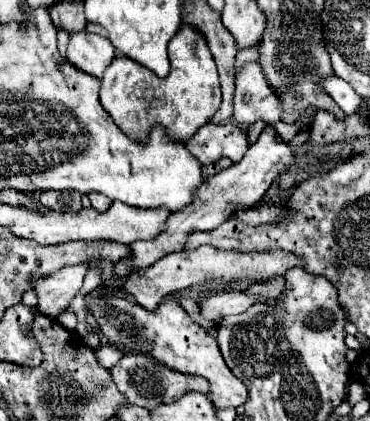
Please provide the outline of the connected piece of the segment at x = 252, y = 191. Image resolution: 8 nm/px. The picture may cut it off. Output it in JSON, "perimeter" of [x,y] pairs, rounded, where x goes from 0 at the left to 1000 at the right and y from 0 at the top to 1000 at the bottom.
{"perimeter":[[[716,304],[711,318],[700,323],[700,333],[662,361],[651,385],[635,385],[614,404],[597,404],[592,413],[581,413],[565,428],[554,428],[549,442],[532,447],[532,456],[527,456],[527,466],[516,475],[516,489],[500,489],[495,499],[462,508],[462,518],[451,523],[451,546],[430,565],[414,565],[408,575],[386,575],[386,570],[354,575],[349,580],[349,594],[354,594],[349,613],[332,613],[332,618],[322,618],[305,632],[311,665],[300,675],[273,675],[268,684],[273,689],[327,689],[332,670],[359,646],[403,637],[408,627],[419,627],[446,603],[500,594],[500,575],[505,575],[511,556],[570,546],[570,542],[592,537],[597,527],[619,523],[641,494],[678,494],[678,489],[689,489],[705,475],[705,466],[727,451],[732,432],[759,409],[781,404],[786,390],[792,390],[792,356],[786,356],[786,347],[781,342],[754,342],[743,333],[743,323],[749,323],[749,314],[738,304]]]}

